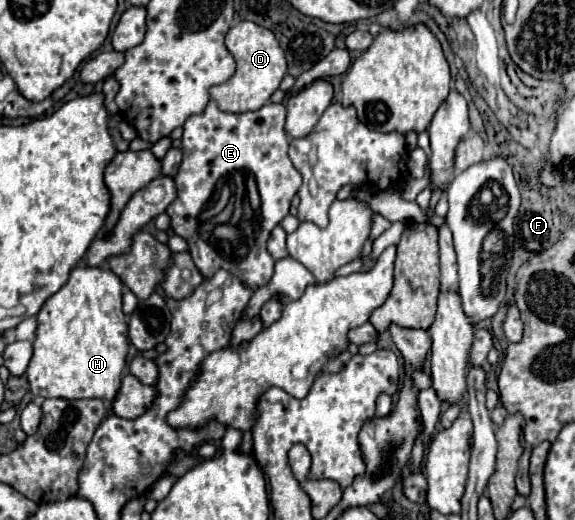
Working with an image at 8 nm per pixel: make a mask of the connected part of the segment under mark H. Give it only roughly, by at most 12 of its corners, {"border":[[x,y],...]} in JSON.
{"border":[[76,266],[38,312],[40,398],[114,400],[122,282]]}

